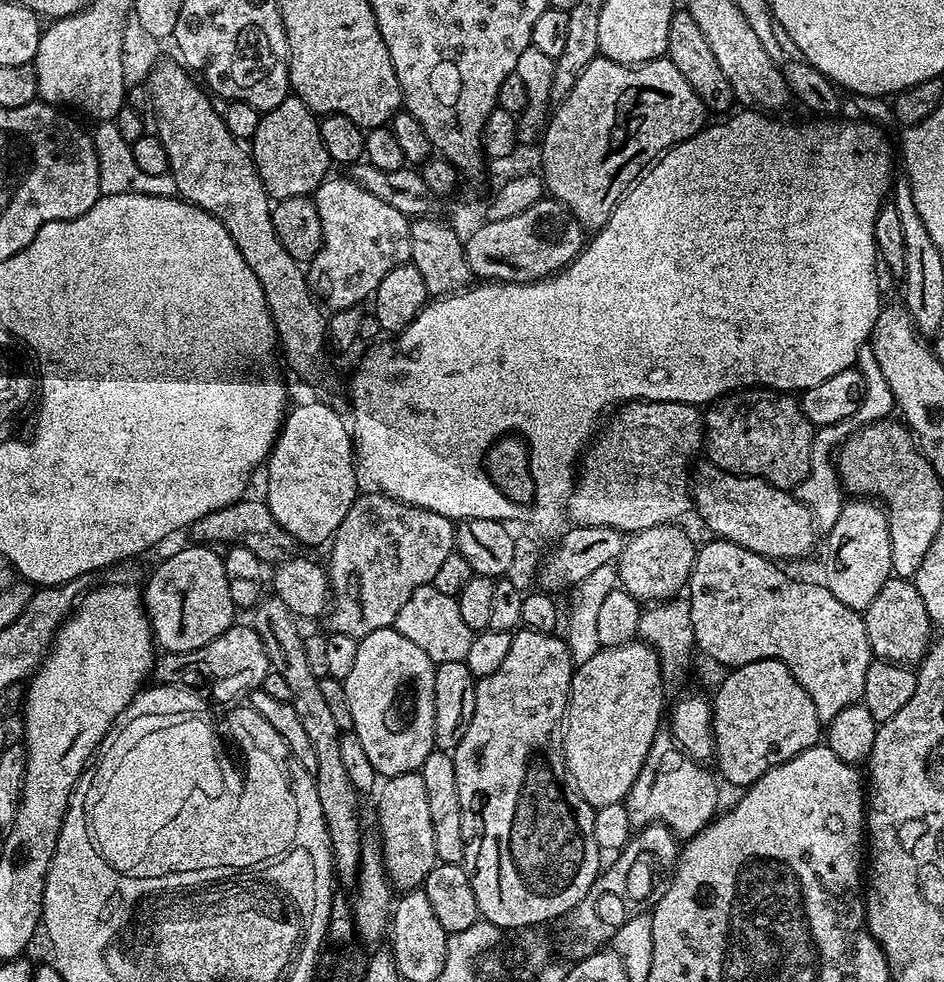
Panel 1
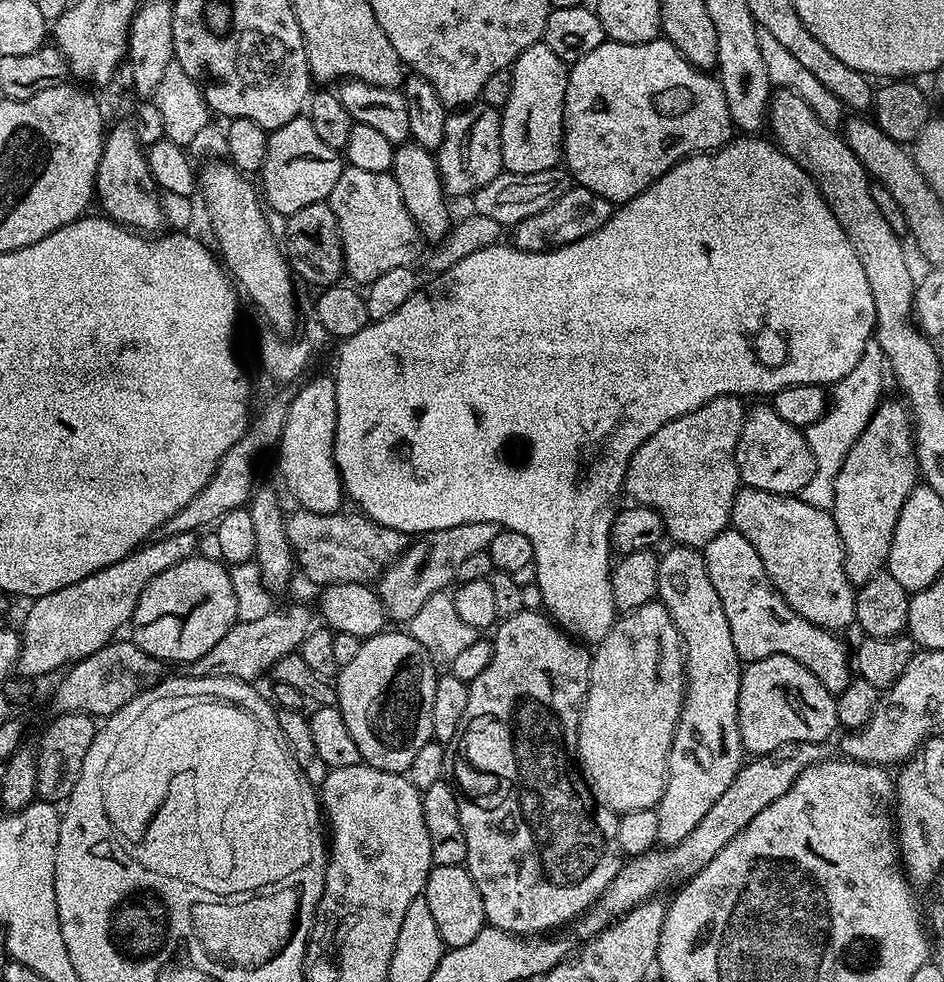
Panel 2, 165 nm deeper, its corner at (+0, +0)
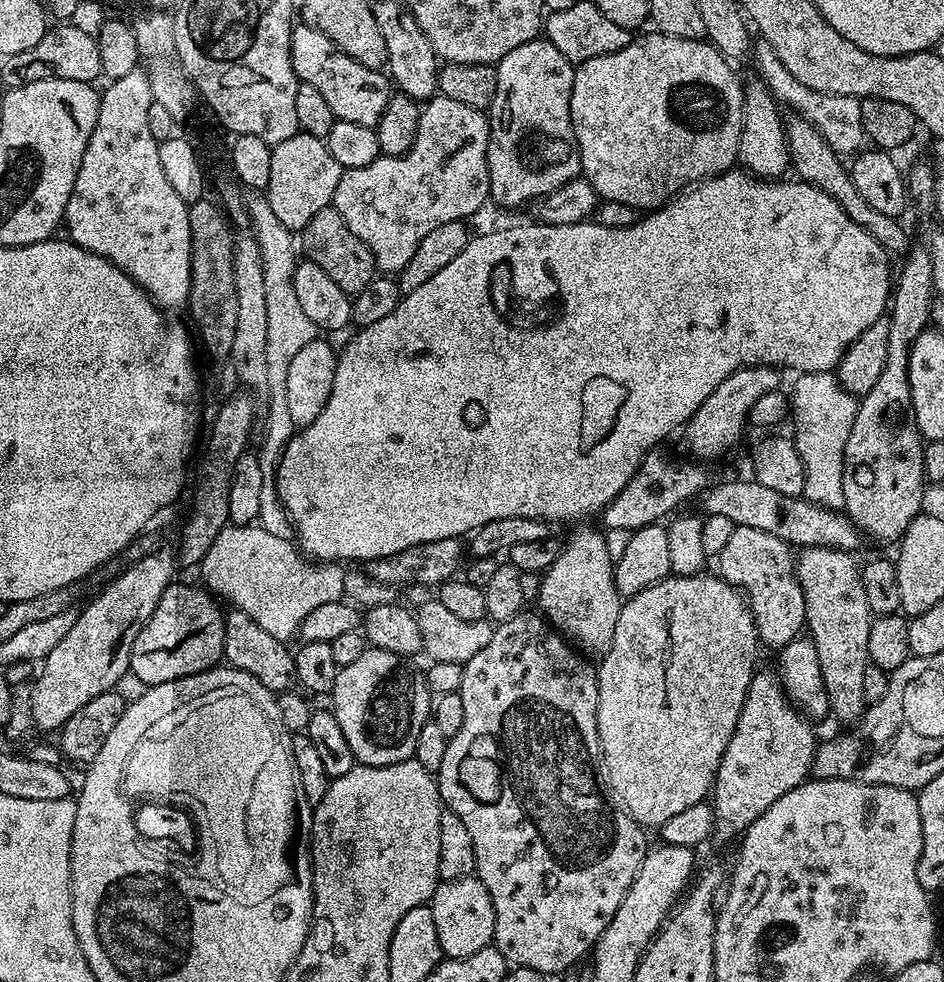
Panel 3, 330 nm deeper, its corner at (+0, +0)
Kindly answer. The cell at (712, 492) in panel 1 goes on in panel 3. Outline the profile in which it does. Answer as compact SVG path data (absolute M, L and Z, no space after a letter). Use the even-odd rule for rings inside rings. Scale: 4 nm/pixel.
M805 548L799 553L800 557L794 560L794 580L802 590L804 599L804 622L806 625L807 635L814 642L816 653L818 654L818 666L822 666L822 682L826 682L826 694L828 695L828 706L831 715L837 716L840 720L859 721L866 711L866 701L864 699L864 683L866 682L866 670L869 666L868 647L870 646L870 626L874 619L870 610L870 602L866 602L866 590L862 590L862 578L860 577L861 565L856 564L856 556L850 552L843 552L837 548Z

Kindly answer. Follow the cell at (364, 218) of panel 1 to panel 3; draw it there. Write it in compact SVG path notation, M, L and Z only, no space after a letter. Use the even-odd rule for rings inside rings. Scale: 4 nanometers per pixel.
M435 95L420 109L418 134L414 146L405 156L381 155L370 166L345 168L338 178L331 207L342 214L346 226L366 242L374 254L377 269L384 274L399 274L414 258L418 242L438 226L455 220L467 221L484 203L490 200L490 174L488 173L488 118L481 109L454 102L454 98Z

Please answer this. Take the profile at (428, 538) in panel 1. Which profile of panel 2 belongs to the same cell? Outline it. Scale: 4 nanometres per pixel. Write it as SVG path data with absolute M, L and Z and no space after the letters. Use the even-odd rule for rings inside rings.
M470 522L446 530L425 532L419 538L413 539L410 546L385 568L374 584L387 619L401 622L412 620L426 598L445 591L456 580L460 563L473 554L487 552L490 542L494 542L501 531L500 525L494 522Z

